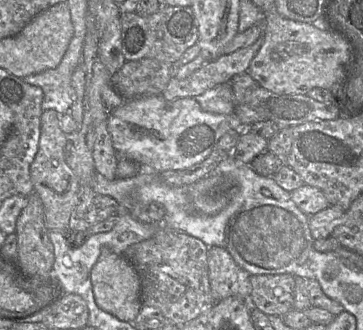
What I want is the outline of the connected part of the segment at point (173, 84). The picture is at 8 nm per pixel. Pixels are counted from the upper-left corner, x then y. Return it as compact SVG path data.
M263 36L249 46L207 61L185 79L171 78L162 92L163 98L167 101L185 97L195 98L208 89L230 82L236 74L247 71L251 60L262 44L262 39Z

